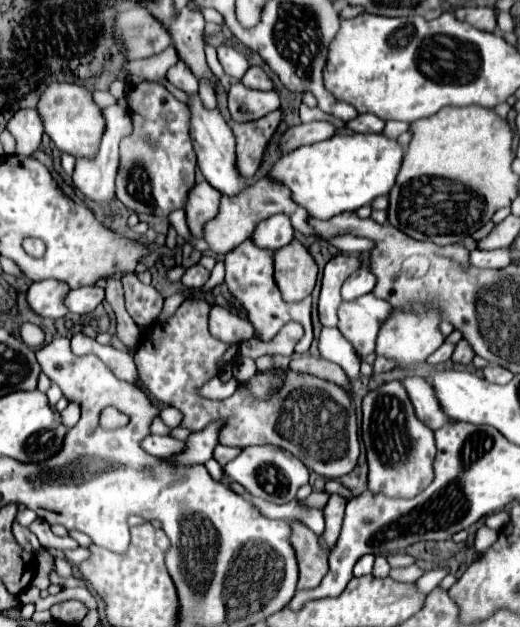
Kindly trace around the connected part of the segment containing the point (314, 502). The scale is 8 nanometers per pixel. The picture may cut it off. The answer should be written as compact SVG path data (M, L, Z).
M314 491L308 499L304 499L304 505L308 505L308 507L318 507L318 509L322 509L324 505L326 505L326 501L328 501L328 493L326 491L322 491L322 493L318 493L318 491Z

